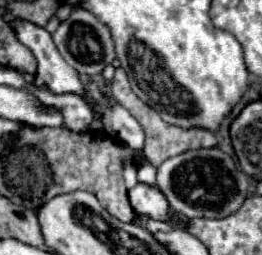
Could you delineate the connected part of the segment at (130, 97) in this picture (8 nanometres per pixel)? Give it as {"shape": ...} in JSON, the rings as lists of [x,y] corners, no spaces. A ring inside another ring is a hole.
{"shape":[[[116,69],[116,75],[112,79],[112,95],[118,103],[122,103],[122,107],[126,107],[136,119],[138,123],[142,125],[144,133],[146,133],[146,145],[144,145],[144,157],[154,165],[158,167],[162,161],[166,161],[168,157],[174,157],[174,155],[180,155],[182,151],[190,151],[190,149],[202,149],[202,147],[214,147],[216,145],[216,137],[212,131],[208,129],[202,129],[202,127],[190,127],[190,129],[184,129],[184,127],[172,127],[170,123],[164,123],[160,119],[160,115],[156,115],[156,111],[152,111],[152,107],[148,107],[142,99],[136,97],[136,93],[130,89],[130,81],[128,81],[128,75],[122,71],[122,69]]]}

